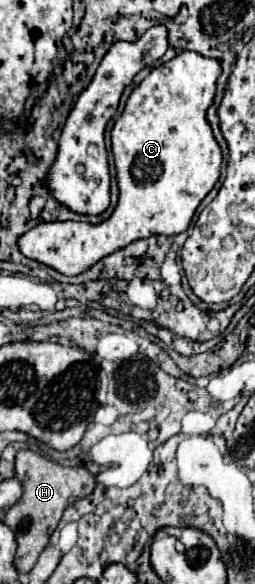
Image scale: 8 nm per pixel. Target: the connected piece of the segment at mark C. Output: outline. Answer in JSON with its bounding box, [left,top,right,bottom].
[18,51,222,275]

